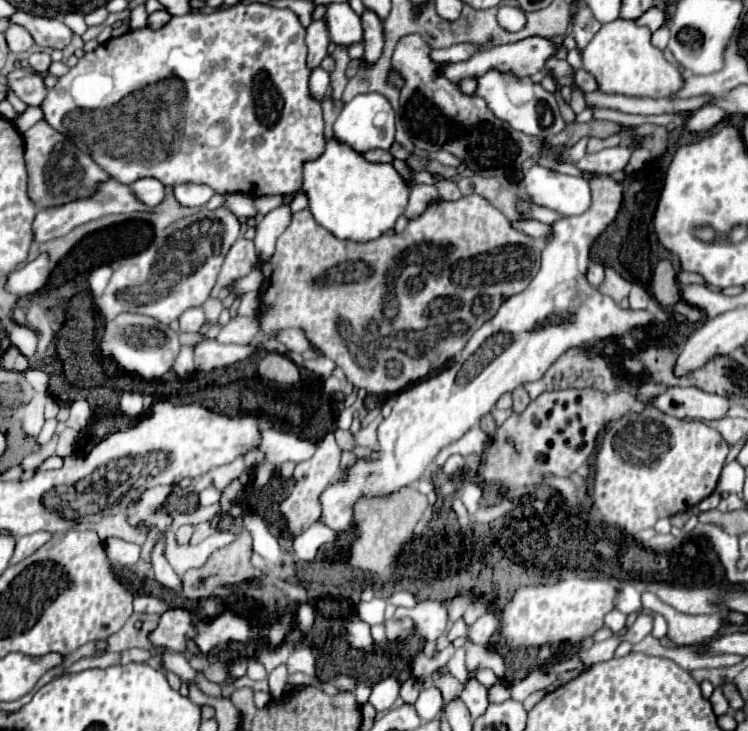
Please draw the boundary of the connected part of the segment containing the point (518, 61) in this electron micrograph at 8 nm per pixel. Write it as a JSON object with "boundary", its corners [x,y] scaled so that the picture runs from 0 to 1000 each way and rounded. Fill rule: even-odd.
{"boundary":[[[709,48],[698,56],[690,59],[676,59],[676,62],[663,62],[663,64],[652,64],[647,70],[639,70],[631,81],[618,83],[618,86],[604,86],[599,92],[594,92],[594,103],[612,114],[623,105],[634,105],[634,103],[650,103],[650,97],[655,97],[655,92],[666,92],[666,97],[693,97],[693,103],[714,103],[719,97],[725,97],[725,81],[730,81],[730,75],[741,75],[743,73],[743,62],[735,51],[725,51],[725,48]]]}

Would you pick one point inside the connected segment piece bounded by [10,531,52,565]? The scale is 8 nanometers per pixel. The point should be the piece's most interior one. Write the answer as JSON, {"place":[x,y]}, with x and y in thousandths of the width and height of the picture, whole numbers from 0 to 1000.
{"place":[33,747]}

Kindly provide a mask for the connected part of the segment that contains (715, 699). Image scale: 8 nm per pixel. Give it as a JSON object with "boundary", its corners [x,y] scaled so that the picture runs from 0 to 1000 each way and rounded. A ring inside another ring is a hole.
{"boundary":[[[957,940],[955,943],[955,948],[949,953],[949,962],[952,962],[952,970],[955,970],[957,978],[968,978],[973,973],[973,956],[971,956],[965,940]]]}

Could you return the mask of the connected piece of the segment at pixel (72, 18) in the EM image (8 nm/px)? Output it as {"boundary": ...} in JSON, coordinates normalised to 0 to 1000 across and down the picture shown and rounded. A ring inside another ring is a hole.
{"boundary":[[[94,18],[86,23],[86,31],[104,48],[112,48],[115,45],[115,31],[112,31],[112,21],[110,18]]]}

